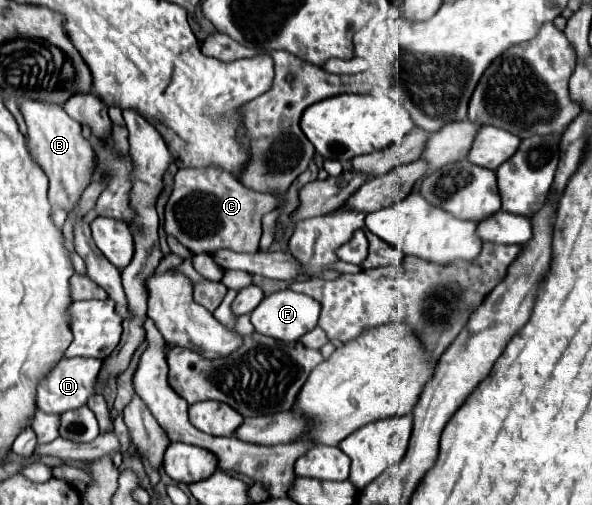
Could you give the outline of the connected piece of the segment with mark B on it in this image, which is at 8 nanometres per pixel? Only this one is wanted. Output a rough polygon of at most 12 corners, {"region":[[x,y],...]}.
{"region":[[25,100],[49,202],[71,214],[97,164],[63,106]]}

